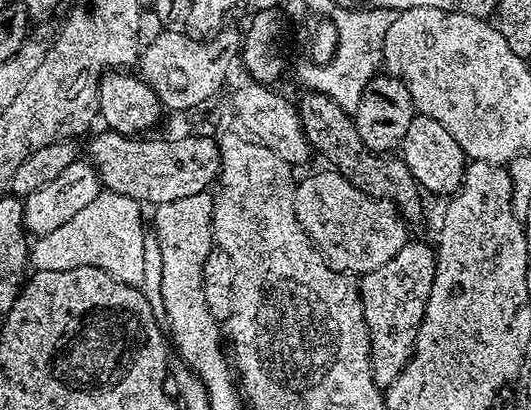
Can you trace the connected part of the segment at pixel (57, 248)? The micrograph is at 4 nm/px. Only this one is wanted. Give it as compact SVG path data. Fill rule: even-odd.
M105 190L95 198L95 206L89 210L115 212L115 214L109 214L109 222L115 222L115 224L105 226L105 230L101 232L89 232L89 236L53 236L51 234L38 236L28 249L28 263L34 264L32 267L39 272L75 270L79 266L95 266L111 274L117 280L121 280L124 284L140 286L143 282L144 238L147 235L146 221L145 224L141 221L142 205L131 198ZM97 234L113 234L113 236L97 236Z

